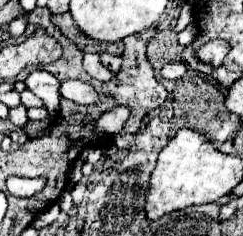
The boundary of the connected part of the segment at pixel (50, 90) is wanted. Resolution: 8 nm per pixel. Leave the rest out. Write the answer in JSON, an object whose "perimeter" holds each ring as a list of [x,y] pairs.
{"perimeter":[[[34,70],[28,78],[26,78],[26,88],[32,90],[38,98],[42,98],[48,114],[54,118],[60,110],[60,80],[46,72],[46,70]]]}

